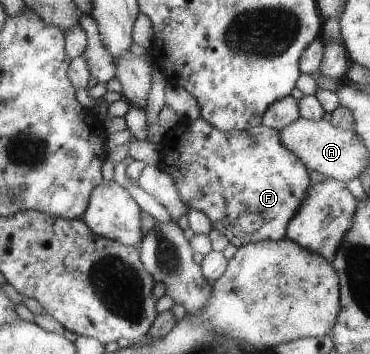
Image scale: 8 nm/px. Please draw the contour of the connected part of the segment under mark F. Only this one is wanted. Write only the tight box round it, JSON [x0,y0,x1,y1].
[157,117,314,249]

